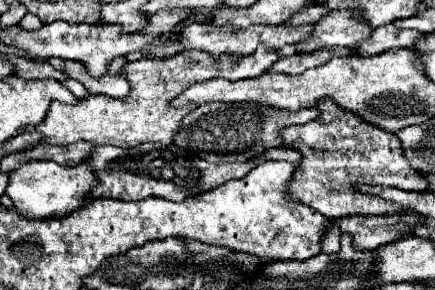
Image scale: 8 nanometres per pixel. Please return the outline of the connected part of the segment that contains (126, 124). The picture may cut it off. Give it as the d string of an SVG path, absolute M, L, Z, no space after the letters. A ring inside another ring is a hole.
M257 47L255 55L245 55L243 59L233 61L231 55L223 55L223 59L211 59L205 51L183 51L179 55L173 55L171 59L141 59L127 63L127 81L131 83L131 93L123 99L109 97L109 95L89 95L81 99L77 105L63 105L59 101L53 101L47 113L47 119L37 127L25 127L21 131L39 131L47 143L51 145L71 145L77 141L91 141L95 145L117 145L117 147L137 147L139 143L161 143L171 145L175 131L179 131L181 121L187 113L191 113L195 103L187 103L183 107L173 107L171 101L181 95L187 87L215 79L225 77L229 81L239 79L251 79L259 77L265 71L271 69L275 61L279 61L281 55L271 49Z

